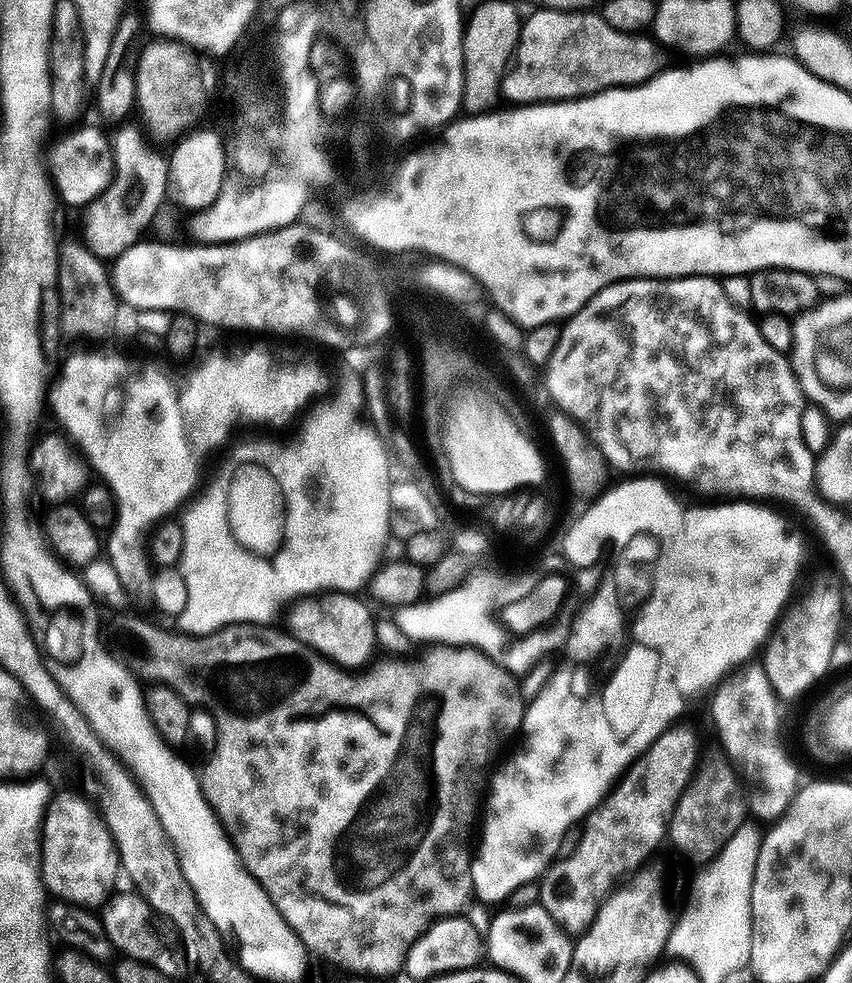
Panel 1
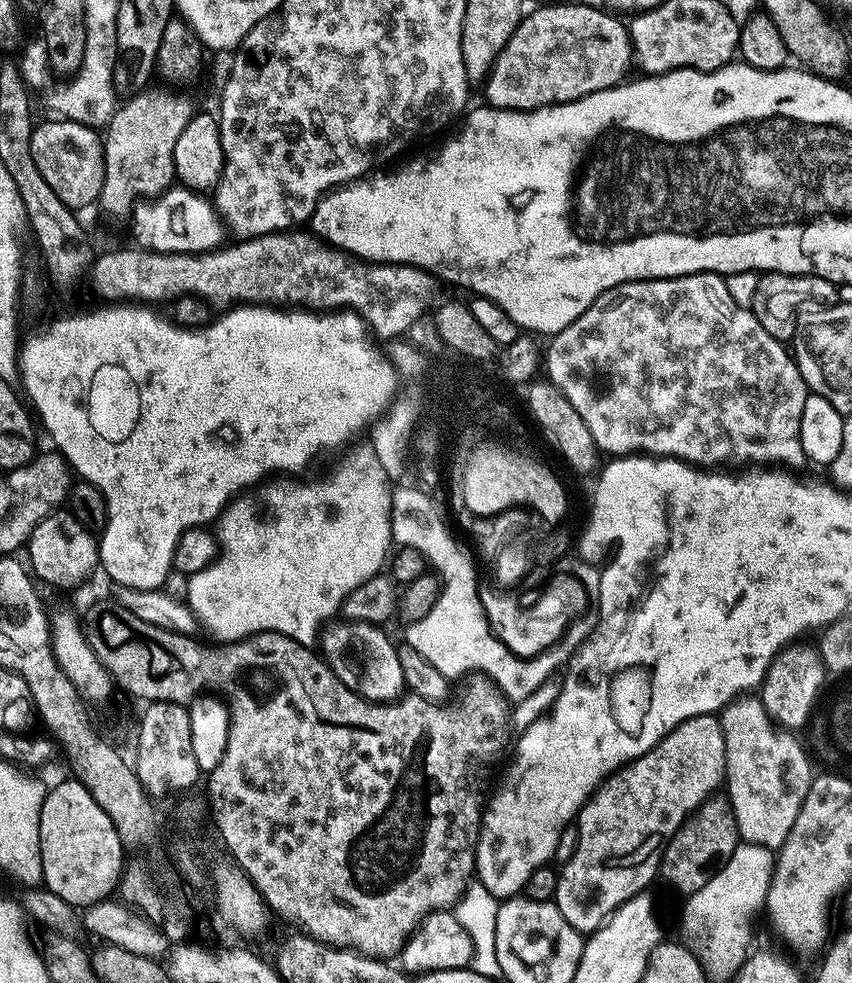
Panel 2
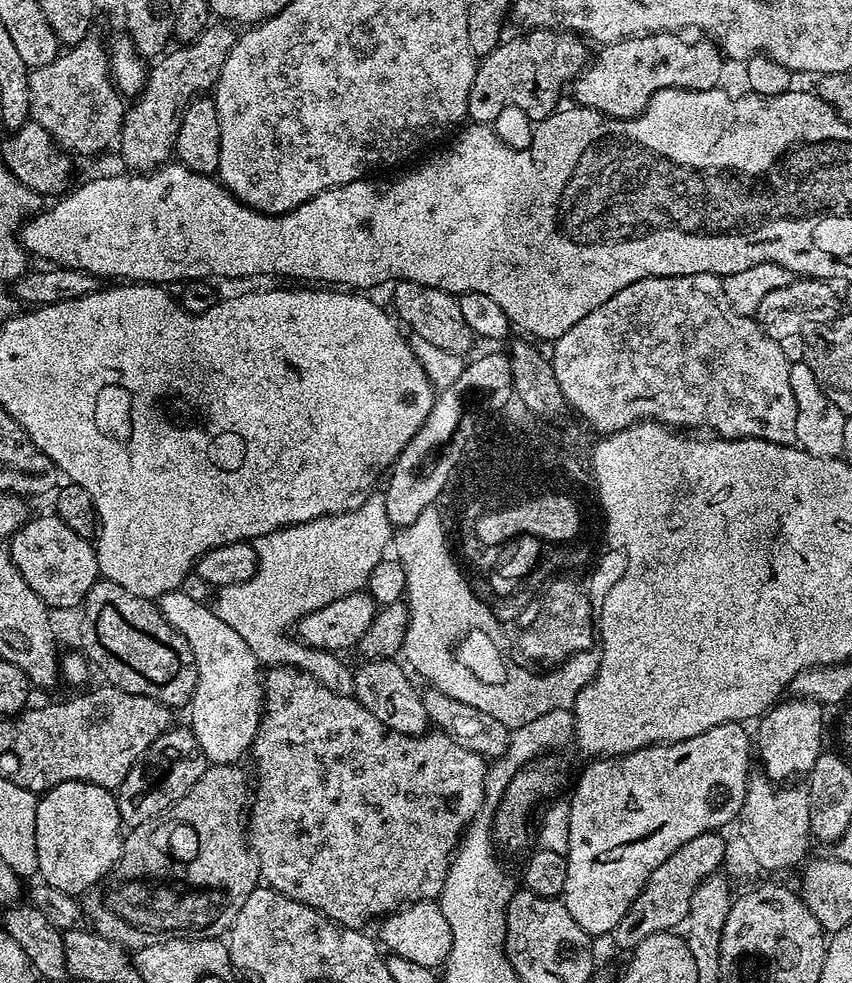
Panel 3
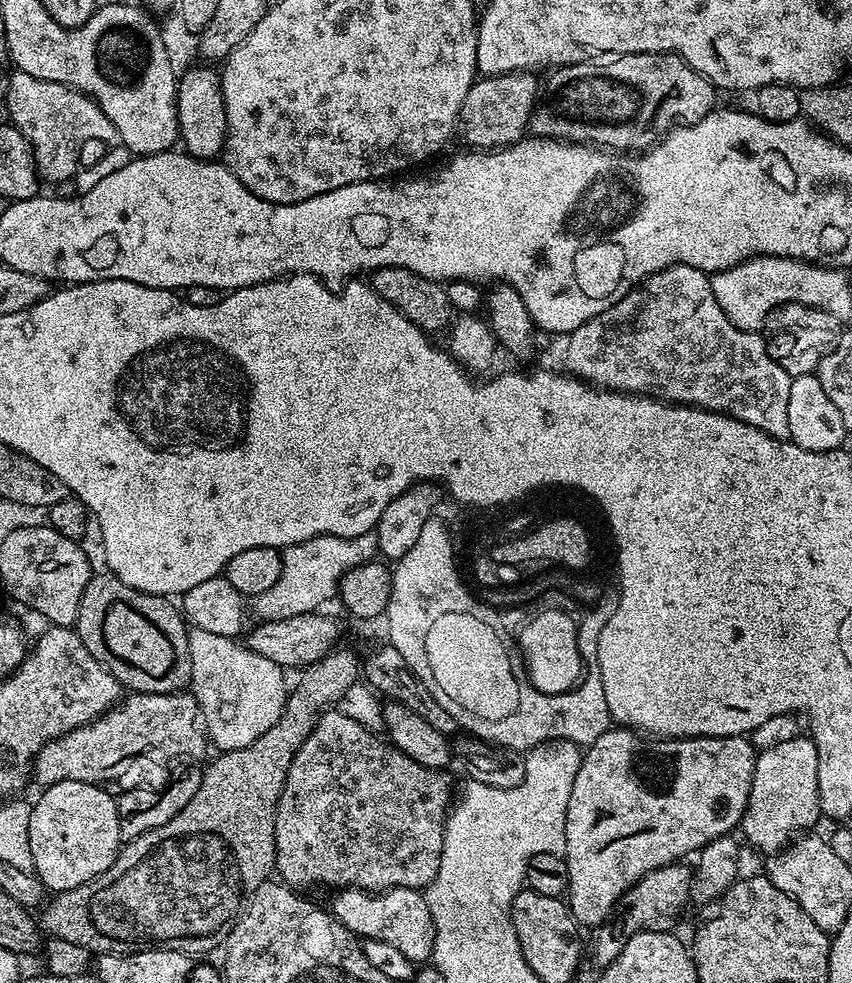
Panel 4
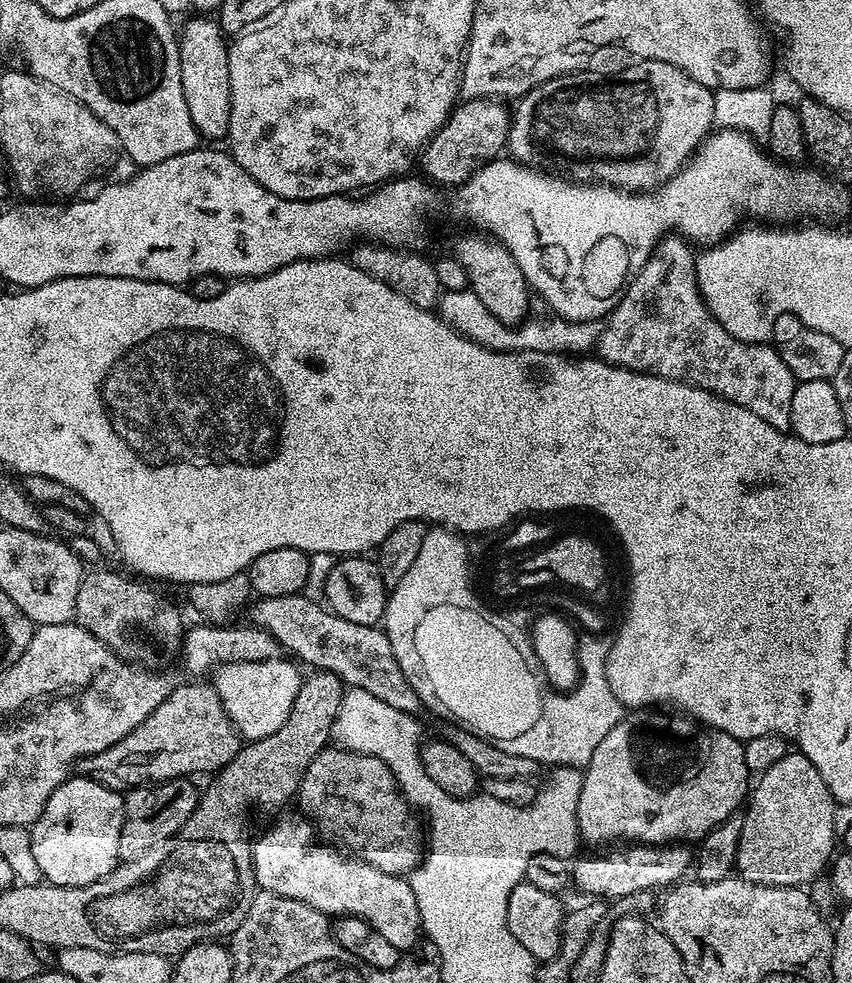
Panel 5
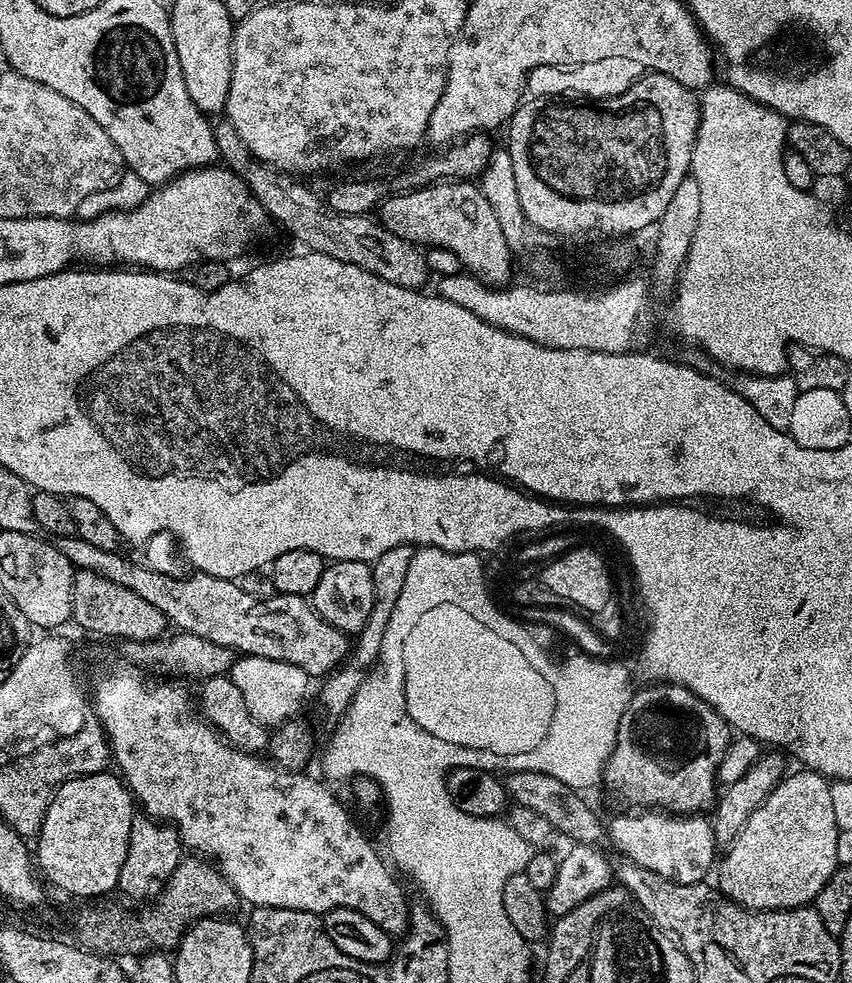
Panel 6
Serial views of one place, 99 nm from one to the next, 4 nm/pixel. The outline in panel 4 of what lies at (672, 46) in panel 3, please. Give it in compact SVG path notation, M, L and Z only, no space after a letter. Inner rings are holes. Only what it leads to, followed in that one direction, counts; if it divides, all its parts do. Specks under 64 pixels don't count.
M631 52L609 61L609 64L577 62L557 67L545 84L543 81L542 95L532 109L531 135L599 146L605 150L647 150L673 128L698 122L717 107L717 88L673 52Z

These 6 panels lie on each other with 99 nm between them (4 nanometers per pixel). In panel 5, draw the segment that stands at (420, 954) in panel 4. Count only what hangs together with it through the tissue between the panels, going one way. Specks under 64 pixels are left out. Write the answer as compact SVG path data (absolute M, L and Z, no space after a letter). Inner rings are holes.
M295 815L282 817L273 828L251 841L257 885L270 894L306 902L306 906L314 906L314 910L329 918L362 918L401 954L411 953L421 943L422 929L418 898L414 898L414 890L407 879L386 874L381 868L370 866L351 854L341 855L335 847L312 844L313 825L303 815Z

